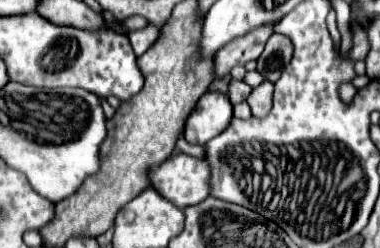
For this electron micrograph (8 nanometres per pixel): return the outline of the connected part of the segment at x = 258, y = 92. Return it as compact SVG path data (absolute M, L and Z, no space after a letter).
M263 80L257 88L253 88L253 92L249 94L247 98L249 106L251 106L251 112L253 116L257 118L263 118L269 114L271 106L273 106L273 84Z

